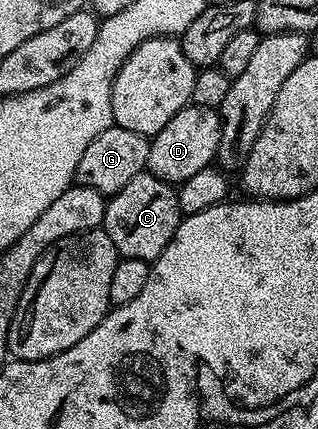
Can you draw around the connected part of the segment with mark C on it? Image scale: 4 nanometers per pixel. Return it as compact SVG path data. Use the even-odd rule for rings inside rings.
M142 172L106 201L103 229L111 236L111 244L115 244L121 258L138 258L152 263L175 236L182 217L176 189L154 174Z

